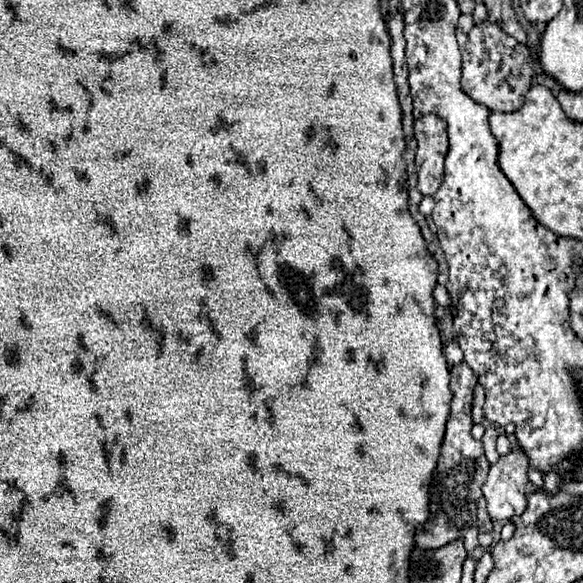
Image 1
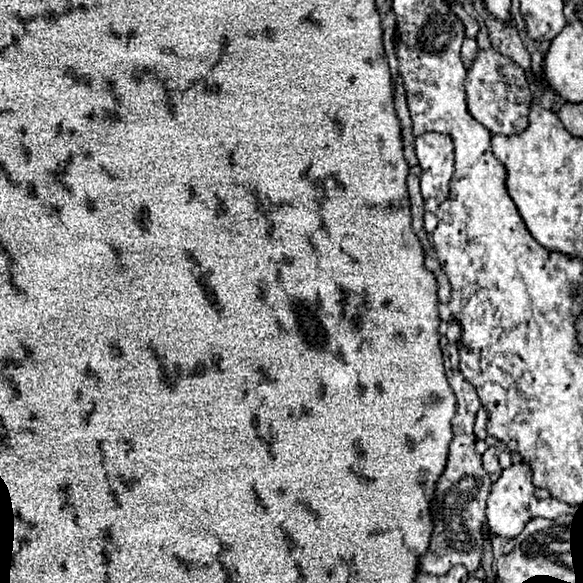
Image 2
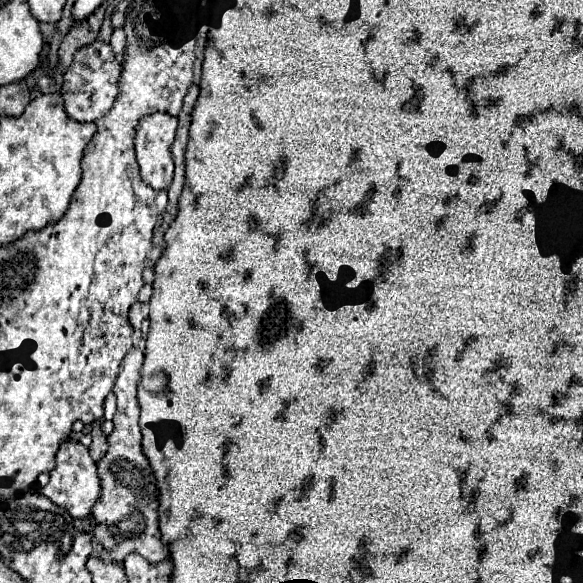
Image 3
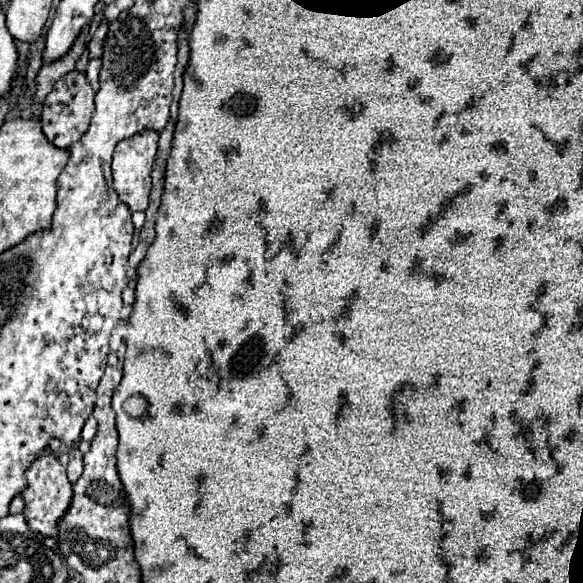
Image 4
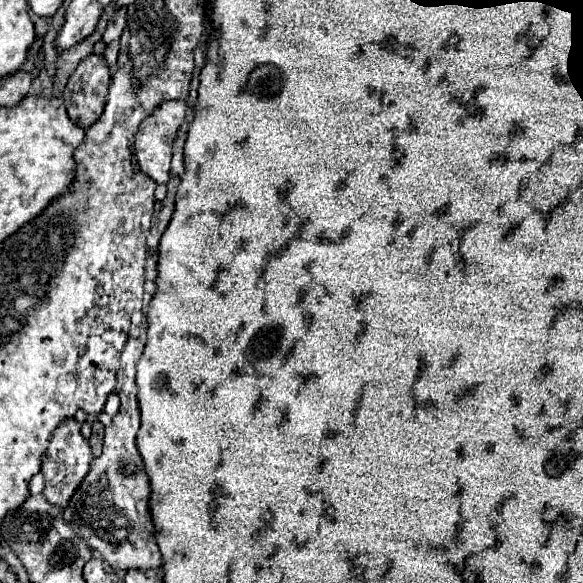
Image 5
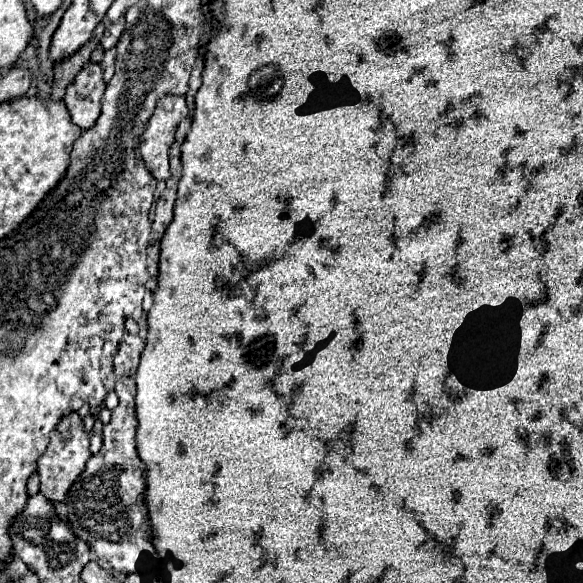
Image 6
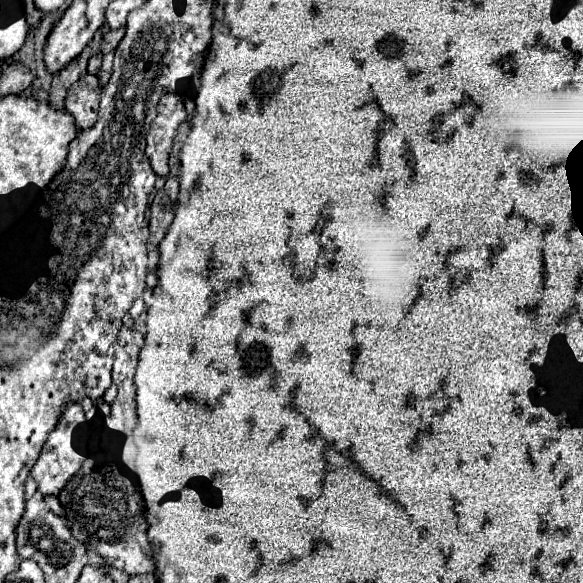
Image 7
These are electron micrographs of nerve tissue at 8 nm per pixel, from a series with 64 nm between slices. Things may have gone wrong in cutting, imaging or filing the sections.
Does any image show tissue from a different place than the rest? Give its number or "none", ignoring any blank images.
none

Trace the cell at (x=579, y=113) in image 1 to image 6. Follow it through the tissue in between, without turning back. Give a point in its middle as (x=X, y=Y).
(x=16, y=83)

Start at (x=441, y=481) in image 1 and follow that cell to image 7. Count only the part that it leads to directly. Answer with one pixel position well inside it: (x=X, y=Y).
(x=103, y=504)

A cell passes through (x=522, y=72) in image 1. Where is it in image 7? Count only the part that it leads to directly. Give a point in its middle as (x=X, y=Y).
(x=83, y=103)

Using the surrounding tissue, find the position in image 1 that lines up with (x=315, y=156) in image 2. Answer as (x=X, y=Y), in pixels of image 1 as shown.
(x=314, y=136)

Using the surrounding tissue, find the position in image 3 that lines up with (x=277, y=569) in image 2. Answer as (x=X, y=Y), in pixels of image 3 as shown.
(x=314, y=553)

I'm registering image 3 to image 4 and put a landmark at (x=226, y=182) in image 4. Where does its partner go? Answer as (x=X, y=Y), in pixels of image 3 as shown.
(x=248, y=158)

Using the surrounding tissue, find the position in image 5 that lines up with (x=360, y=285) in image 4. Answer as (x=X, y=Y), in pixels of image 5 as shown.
(x=382, y=261)

